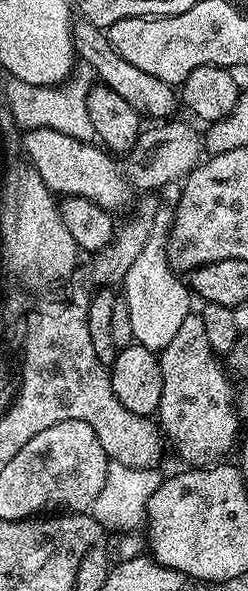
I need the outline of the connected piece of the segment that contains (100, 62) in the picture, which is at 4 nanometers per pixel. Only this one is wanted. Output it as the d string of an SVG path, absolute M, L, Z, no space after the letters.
M84 18L78 19L73 25L73 51L76 59L80 63L82 60L86 64L84 67L94 77L97 75L96 79L100 83L115 90L115 94L119 94L119 98L123 98L123 102L127 102L127 106L131 106L142 118L154 116L154 121L161 122L172 117L169 115L172 114L173 107L178 107L179 96L174 85L131 66L131 62L127 62L127 58L123 58L123 54L119 54L119 50L115 50L115 46L111 46L108 35Z

